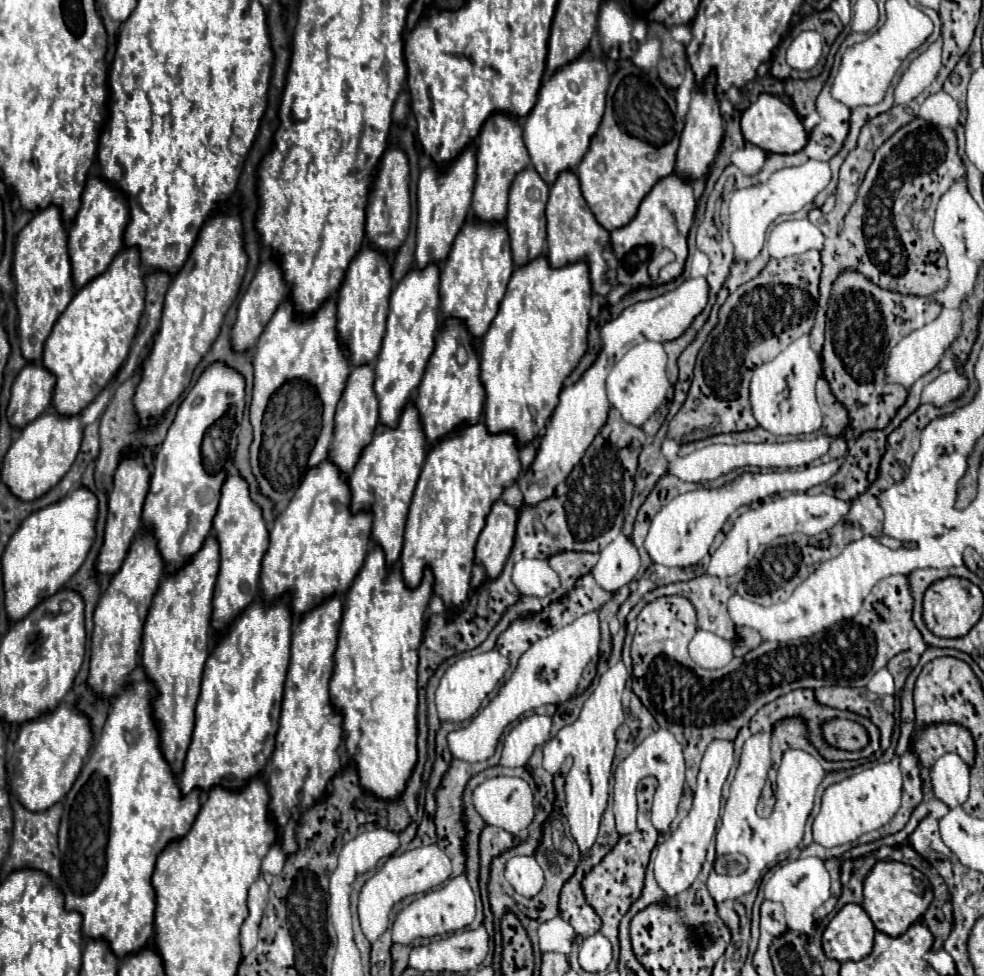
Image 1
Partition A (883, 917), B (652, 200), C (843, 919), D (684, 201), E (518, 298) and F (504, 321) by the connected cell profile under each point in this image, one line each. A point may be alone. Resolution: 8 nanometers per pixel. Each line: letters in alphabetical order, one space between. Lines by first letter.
A
B D
C
E F

